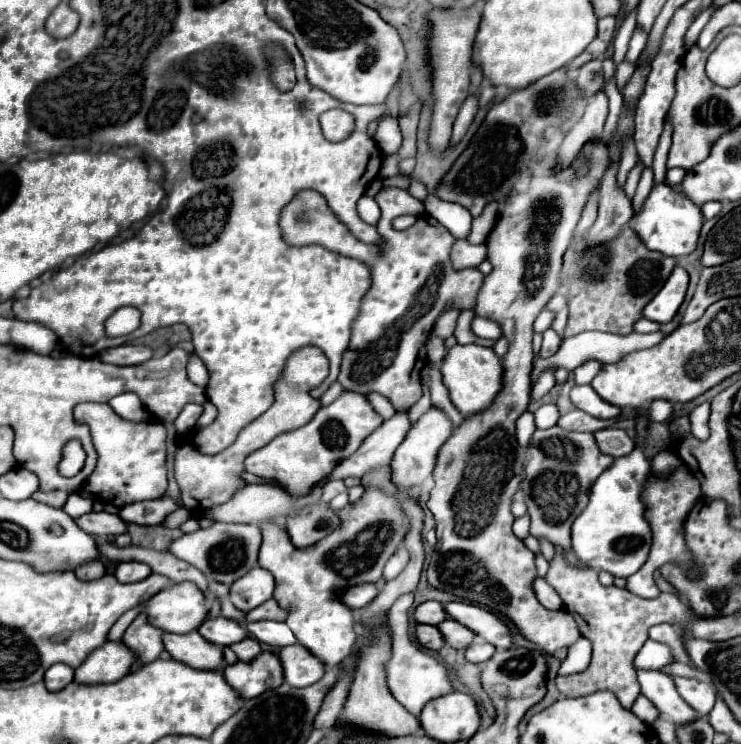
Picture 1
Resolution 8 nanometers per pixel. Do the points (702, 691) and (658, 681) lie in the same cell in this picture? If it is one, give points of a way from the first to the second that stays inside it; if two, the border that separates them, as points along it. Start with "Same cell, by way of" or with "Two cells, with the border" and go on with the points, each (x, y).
Two cells, with the border (671, 675), (671, 679), (674, 681), (675, 687), (677, 688), (679, 695), (697, 712), (698, 716)

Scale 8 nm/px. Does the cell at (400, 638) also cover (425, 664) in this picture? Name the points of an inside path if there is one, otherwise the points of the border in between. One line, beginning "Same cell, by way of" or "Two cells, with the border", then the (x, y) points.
Same cell, by way of (408, 657)

